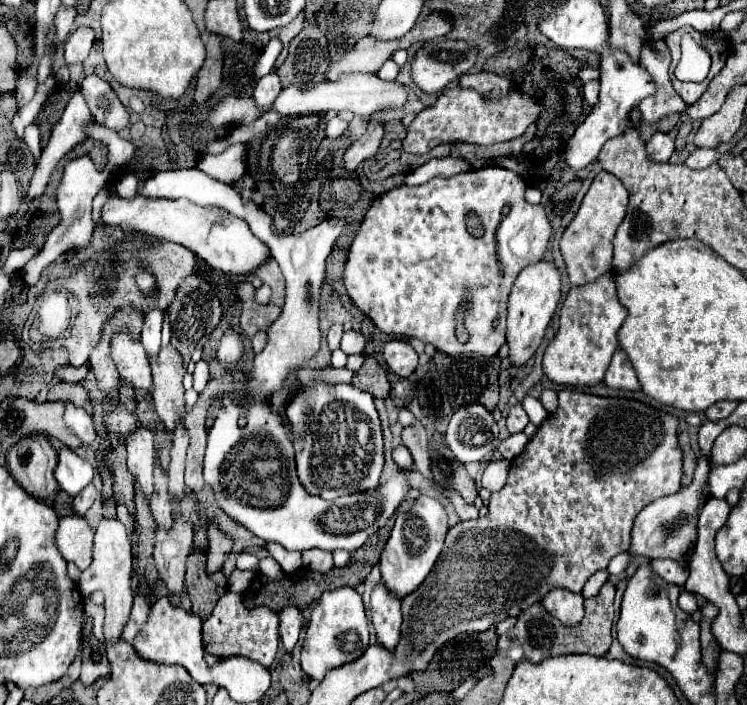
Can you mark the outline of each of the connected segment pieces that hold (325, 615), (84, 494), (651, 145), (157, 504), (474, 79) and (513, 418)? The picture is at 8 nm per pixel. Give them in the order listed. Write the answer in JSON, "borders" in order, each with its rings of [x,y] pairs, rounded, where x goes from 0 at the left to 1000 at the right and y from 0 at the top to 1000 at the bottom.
{"borders":[[[[454,833],[446,838],[435,838],[427,855],[419,861],[419,870],[411,881],[411,898],[403,921],[403,946],[416,963],[432,966],[440,949],[481,935],[489,926],[491,915],[494,915],[494,889],[483,844],[473,833]]],[[[119,685],[103,705],[100,705],[100,711],[98,711],[98,719],[100,719],[100,728],[103,730],[114,730],[116,728],[116,722],[124,716],[124,711],[130,708],[130,694],[127,694],[127,688],[124,685]]],[[[877,189],[871,200],[866,200],[866,217],[869,217],[869,226],[874,228],[890,231],[896,228],[901,214],[904,214],[904,197],[896,194],[893,189]]],[[[213,654],[207,660],[207,694],[202,699],[202,725],[207,730],[207,742],[213,745],[229,745],[232,730],[229,730],[229,705],[224,694],[224,674],[213,662]]],[[[644,101],[644,104],[622,104],[617,112],[614,112],[614,121],[617,123],[633,123],[636,129],[641,132],[657,132],[657,126],[668,123],[671,132],[681,129],[681,112],[673,109],[673,106],[665,106],[665,104],[655,104],[655,101]]],[[[689,574],[684,577],[681,589],[679,589],[679,609],[681,614],[695,614],[703,609],[703,603],[708,600],[708,591],[703,586],[703,580],[697,574]]]]}

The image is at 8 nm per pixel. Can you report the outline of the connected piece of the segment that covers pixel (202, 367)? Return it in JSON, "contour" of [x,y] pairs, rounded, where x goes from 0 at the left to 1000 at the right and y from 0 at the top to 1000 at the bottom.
{"contour":[[[269,509],[269,512],[261,515],[261,523],[258,523],[258,552],[264,557],[269,557],[274,543],[277,543],[277,538],[280,538],[280,521],[277,521],[277,512]]]}

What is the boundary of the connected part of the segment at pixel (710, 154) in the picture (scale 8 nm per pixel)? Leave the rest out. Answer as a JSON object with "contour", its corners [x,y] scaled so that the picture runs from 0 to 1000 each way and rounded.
{"contour":[[[930,211],[917,228],[917,234],[925,240],[946,240],[952,231],[960,231],[960,226],[965,223],[968,217],[963,211]]]}

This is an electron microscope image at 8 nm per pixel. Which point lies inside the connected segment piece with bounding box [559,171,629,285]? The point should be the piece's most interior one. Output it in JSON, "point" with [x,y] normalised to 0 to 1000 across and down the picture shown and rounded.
{"point":[786,348]}

